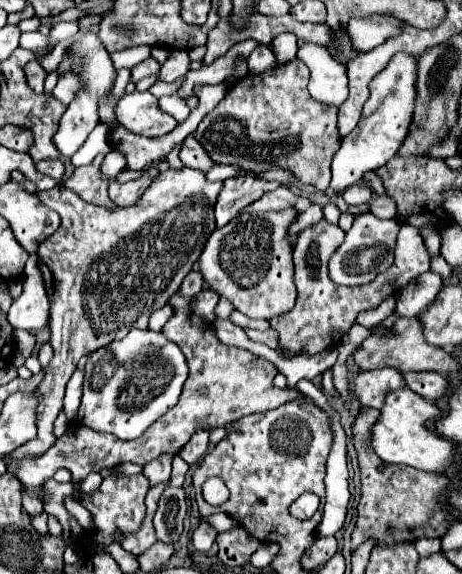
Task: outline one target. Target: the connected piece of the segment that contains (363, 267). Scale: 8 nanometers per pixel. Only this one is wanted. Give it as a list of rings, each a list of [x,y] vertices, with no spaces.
[[[372,212],[360,214],[354,218],[352,228],[346,232],[342,246],[332,254],[328,262],[330,280],[342,286],[360,286],[372,282],[378,274],[382,274],[394,262],[394,246],[398,236],[400,222],[394,220],[380,220]]]

